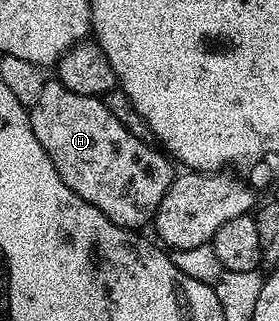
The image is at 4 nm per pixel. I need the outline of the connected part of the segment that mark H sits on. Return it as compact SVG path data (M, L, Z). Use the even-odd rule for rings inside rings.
M56 80L46 81L39 100L28 107L28 112L35 140L43 144L43 152L51 156L55 172L71 192L127 230L136 231L141 228L137 226L152 223L159 200L175 177L174 163L156 145L131 136L101 98L79 96Z

